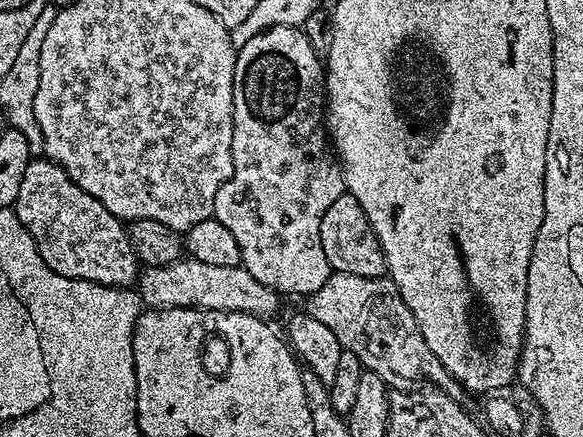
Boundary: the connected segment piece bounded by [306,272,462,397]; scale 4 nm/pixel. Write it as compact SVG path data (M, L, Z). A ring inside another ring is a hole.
M333 272L326 278L326 286L307 297L306 311L329 330L334 330L341 349L350 352L361 369L382 377L392 390L411 390L421 382L427 382L443 390L448 396L459 397L461 385L438 362L418 330L410 306L402 298L398 286L387 275L366 278L349 272Z

